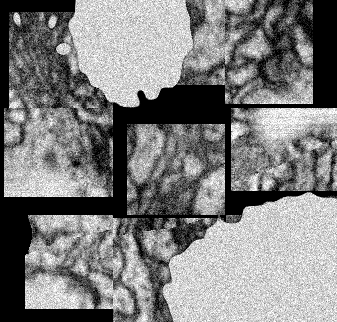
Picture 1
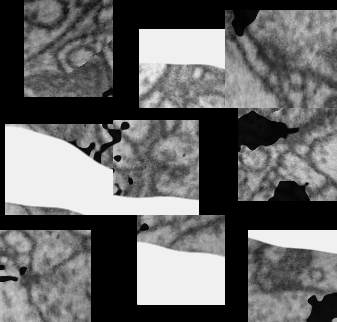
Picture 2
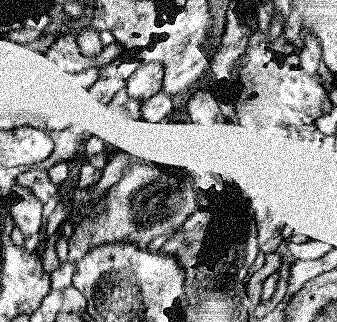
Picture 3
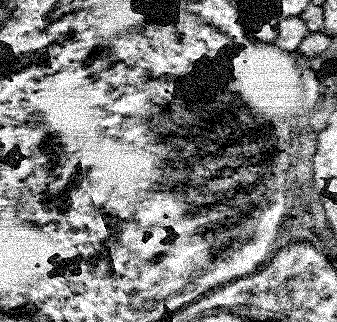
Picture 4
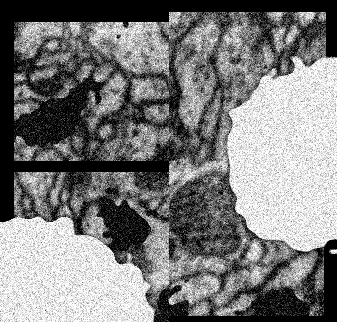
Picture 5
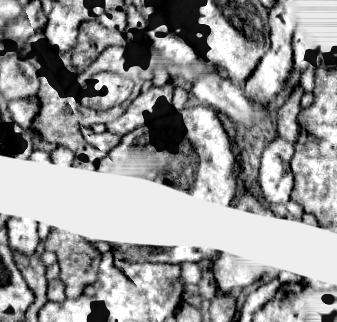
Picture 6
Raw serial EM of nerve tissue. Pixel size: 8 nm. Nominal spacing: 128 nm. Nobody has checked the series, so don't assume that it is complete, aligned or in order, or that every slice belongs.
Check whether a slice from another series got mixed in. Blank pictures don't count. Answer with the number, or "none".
4

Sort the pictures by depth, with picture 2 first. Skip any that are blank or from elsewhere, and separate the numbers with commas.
2, 6, 1, 3, 5

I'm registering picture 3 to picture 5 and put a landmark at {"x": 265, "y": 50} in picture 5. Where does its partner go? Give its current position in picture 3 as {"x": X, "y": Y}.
{"x": 293, "y": 13}

